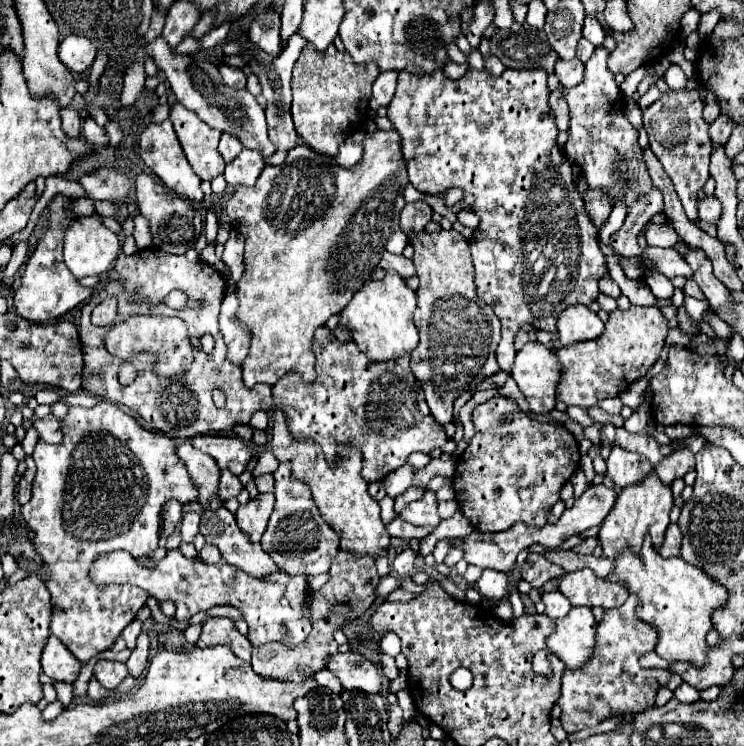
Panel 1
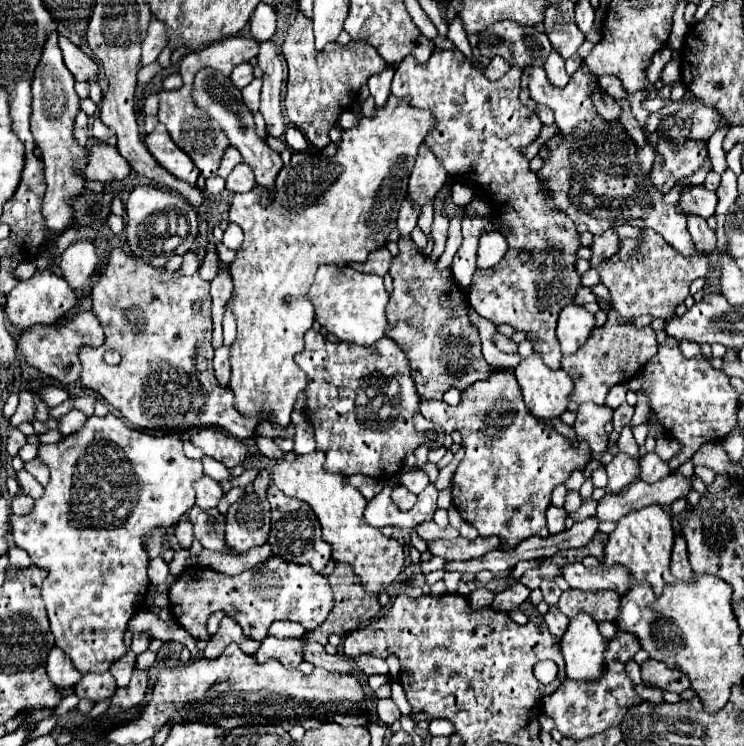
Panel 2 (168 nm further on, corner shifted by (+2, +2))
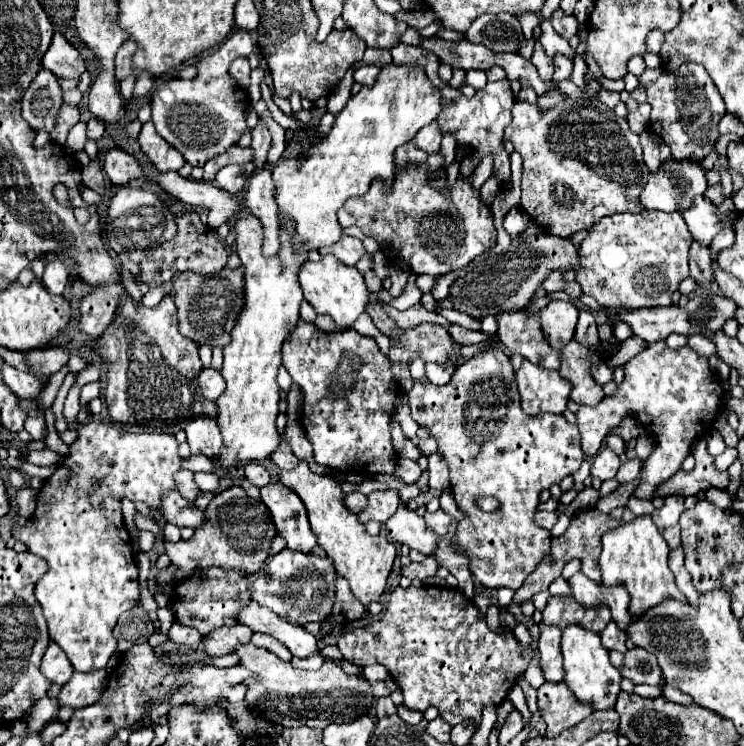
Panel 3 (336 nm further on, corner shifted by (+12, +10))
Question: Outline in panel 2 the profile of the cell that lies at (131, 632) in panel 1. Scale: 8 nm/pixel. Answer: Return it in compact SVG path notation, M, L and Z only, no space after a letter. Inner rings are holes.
M134 634L134 636L132 636L132 652L134 652L136 656L142 654L144 650L148 650L150 642L152 642L152 638L150 638L148 634Z

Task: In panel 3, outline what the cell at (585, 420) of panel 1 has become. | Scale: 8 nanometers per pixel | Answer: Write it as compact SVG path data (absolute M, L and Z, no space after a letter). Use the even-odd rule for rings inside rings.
M664 340L648 344L646 350L636 354L624 364L624 382L616 394L602 398L596 406L580 406L576 412L582 436L582 450L588 458L596 456L606 434L614 430L626 414L634 414L638 422L656 440L654 452L644 460L640 484L634 490L636 498L652 498L652 488L666 480L682 466L694 442L706 436L716 422L724 402L724 390L718 376L712 372L708 358L698 356L690 346L670 350Z

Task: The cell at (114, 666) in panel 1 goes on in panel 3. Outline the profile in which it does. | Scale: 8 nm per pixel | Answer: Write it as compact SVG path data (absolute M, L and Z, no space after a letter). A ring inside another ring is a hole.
M106 670L74 672L70 682L62 686L58 700L62 706L72 706L72 708L84 708L96 704L106 690L106 682L108 682Z

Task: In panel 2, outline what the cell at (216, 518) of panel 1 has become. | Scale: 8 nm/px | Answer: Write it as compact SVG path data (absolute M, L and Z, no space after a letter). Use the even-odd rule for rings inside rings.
M194 506L188 512L188 520L194 526L194 538L208 550L214 552L230 552L230 548L224 542L224 516L216 510L202 510Z

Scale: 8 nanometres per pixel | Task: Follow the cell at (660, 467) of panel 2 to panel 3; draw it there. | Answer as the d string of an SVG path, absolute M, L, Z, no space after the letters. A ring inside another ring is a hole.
M632 458L632 460L628 460L626 464L620 466L620 470L618 470L618 474L616 474L616 480L622 482L622 484L632 482L632 480L638 478L640 468L642 468L642 460L640 460L640 458Z

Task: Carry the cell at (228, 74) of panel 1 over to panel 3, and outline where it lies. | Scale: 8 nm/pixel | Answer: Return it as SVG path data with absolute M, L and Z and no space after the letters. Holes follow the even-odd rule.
M236 58L232 64L230 64L230 76L242 86L242 88L248 88L250 84L250 64L248 64L248 58Z

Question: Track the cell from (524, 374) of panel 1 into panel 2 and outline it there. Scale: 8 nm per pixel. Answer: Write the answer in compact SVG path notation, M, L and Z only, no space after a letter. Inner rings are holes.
M530 354L514 370L526 408L536 418L560 418L568 410L568 396L574 390L564 370L548 368L540 356Z

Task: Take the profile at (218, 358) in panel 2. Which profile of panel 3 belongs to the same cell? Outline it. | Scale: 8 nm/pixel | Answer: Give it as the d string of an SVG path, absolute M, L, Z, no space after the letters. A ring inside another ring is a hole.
M212 366L202 368L198 382L200 382L200 388L208 400L218 400L218 396L224 392L224 384L226 384L220 370L214 370Z

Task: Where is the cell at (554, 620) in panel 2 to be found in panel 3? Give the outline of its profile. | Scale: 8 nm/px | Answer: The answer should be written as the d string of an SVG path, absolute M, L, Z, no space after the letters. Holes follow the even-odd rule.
M540 622L540 640L538 640L538 650L540 650L540 666L544 672L544 678L548 682L560 682L564 680L564 670L562 670L562 656L560 656L560 628L552 624Z

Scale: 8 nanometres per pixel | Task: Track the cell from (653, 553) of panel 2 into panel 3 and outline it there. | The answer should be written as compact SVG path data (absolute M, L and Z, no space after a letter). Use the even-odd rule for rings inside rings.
M636 516L632 522L622 522L618 528L602 536L602 584L626 584L630 592L630 612L634 618L660 604L664 598L684 600L684 594L672 580L672 572L668 568L668 552L670 548L650 516Z

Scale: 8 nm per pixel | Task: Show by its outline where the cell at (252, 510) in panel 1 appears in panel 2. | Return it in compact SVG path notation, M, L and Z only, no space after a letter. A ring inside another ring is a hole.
M254 492L244 494L226 512L226 544L242 554L254 546L268 542L270 534L270 504Z

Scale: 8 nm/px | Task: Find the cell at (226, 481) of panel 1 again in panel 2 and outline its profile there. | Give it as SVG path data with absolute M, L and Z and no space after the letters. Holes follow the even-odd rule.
M202 476L198 480L198 484L194 484L194 490L196 490L196 506L208 510L208 508L216 508L218 500L222 498L222 488L216 480L208 478L208 476Z

